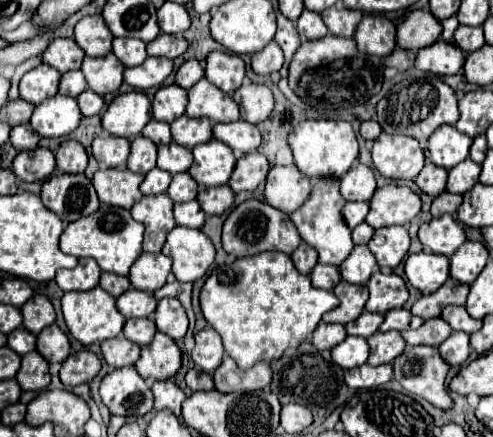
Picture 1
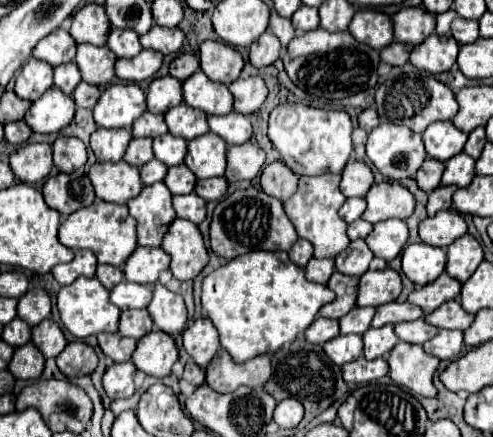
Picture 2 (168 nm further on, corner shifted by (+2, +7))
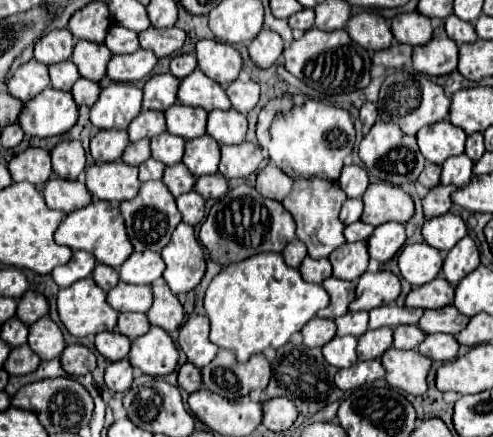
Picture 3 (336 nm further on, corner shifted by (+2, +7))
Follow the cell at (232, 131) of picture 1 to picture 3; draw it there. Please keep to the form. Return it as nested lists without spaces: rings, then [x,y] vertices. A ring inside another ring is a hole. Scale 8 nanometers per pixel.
[[[212,110],[208,114],[208,134],[218,144],[242,144],[246,138],[248,122],[240,112],[230,110]]]

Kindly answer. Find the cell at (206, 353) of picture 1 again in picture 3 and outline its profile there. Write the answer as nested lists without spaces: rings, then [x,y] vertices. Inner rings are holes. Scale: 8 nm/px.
[[[190,314],[186,324],[180,328],[178,344],[182,352],[188,356],[188,362],[192,362],[196,368],[204,368],[210,364],[218,352],[216,344],[210,342],[210,322],[206,316]]]

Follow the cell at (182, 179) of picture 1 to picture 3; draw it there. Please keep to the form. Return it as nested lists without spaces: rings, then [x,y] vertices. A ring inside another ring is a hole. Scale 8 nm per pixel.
[[[180,162],[174,166],[166,166],[164,170],[164,184],[168,186],[168,190],[172,192],[172,196],[180,196],[184,192],[190,192],[196,184],[194,174],[190,174],[190,170]]]

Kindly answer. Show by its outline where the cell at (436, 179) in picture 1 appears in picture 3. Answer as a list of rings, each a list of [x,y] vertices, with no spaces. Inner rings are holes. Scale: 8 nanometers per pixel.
[[[428,162],[426,168],[422,170],[418,182],[420,182],[422,186],[426,186],[426,188],[434,188],[434,186],[438,186],[438,184],[440,184],[440,166]]]

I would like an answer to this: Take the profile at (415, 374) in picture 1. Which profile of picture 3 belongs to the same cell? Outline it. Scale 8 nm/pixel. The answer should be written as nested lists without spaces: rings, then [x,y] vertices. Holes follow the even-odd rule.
[[[388,348],[380,360],[386,368],[384,378],[392,388],[404,390],[414,396],[424,394],[428,390],[426,376],[428,376],[432,360],[422,356],[418,350]]]

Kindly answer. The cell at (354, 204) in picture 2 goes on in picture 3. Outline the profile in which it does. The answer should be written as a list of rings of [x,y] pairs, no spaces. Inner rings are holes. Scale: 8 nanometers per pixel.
[[[348,198],[342,206],[342,212],[340,212],[340,220],[348,226],[348,224],[354,224],[360,220],[362,216],[362,210],[364,210],[364,202],[362,200],[352,200]]]

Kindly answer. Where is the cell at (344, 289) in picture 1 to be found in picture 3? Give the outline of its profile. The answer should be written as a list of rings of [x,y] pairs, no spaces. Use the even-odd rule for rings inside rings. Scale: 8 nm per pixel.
[[[330,276],[322,282],[322,286],[330,294],[330,304],[318,312],[318,318],[344,316],[348,312],[348,304],[354,300],[354,282]]]

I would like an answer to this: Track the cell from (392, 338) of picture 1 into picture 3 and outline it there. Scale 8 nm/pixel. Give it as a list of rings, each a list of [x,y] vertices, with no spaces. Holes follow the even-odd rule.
[[[382,326],[378,330],[368,330],[358,338],[358,360],[380,358],[392,346],[392,328]]]

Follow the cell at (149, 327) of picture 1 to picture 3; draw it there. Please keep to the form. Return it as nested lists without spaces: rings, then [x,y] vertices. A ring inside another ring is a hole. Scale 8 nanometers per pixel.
[[[132,312],[132,314],[120,314],[118,316],[118,332],[128,336],[130,340],[146,334],[148,330],[150,330],[150,322],[148,322],[146,314]]]

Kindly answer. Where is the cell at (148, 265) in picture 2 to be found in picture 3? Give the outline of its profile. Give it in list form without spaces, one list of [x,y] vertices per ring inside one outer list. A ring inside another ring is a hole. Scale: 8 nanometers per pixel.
[[[144,250],[144,252],[134,252],[126,264],[122,264],[120,278],[130,284],[152,284],[156,278],[162,276],[166,264],[158,252]]]

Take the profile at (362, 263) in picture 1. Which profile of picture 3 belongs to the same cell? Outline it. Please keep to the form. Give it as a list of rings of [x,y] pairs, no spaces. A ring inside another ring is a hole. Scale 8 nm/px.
[[[346,242],[330,254],[334,266],[334,276],[342,280],[358,280],[368,268],[368,248],[366,242]]]

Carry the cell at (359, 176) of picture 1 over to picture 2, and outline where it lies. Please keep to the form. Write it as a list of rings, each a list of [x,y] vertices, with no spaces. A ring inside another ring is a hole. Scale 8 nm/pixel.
[[[348,162],[344,172],[342,172],[342,192],[350,198],[350,196],[366,196],[366,192],[370,190],[370,186],[374,184],[374,176],[372,170],[364,164],[364,162]]]

